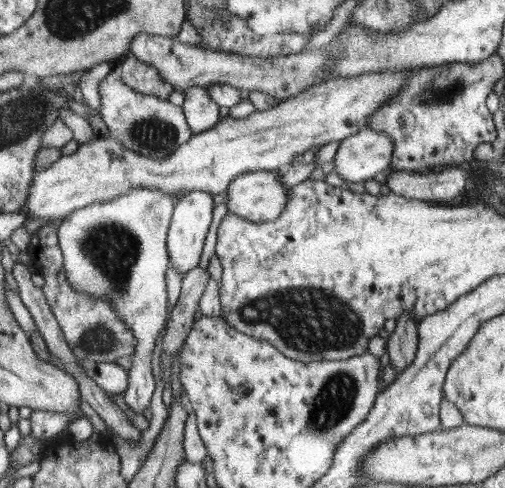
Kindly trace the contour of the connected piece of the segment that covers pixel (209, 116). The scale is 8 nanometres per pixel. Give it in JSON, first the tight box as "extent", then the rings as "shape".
{"extent":[183,88,219,134],"shape":[[[189,88],[184,91],[184,96],[183,110],[193,134],[203,133],[219,123],[218,106],[205,88]]]}

